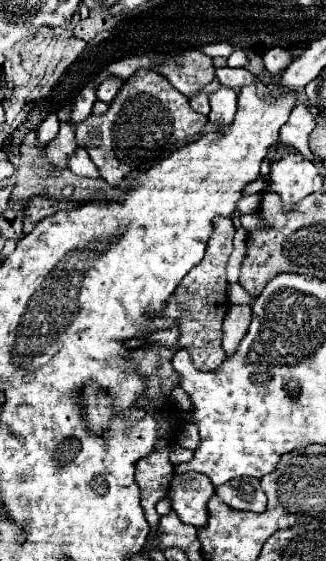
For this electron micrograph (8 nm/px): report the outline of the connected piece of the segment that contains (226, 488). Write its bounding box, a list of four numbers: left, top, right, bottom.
[215,478,267,512]

